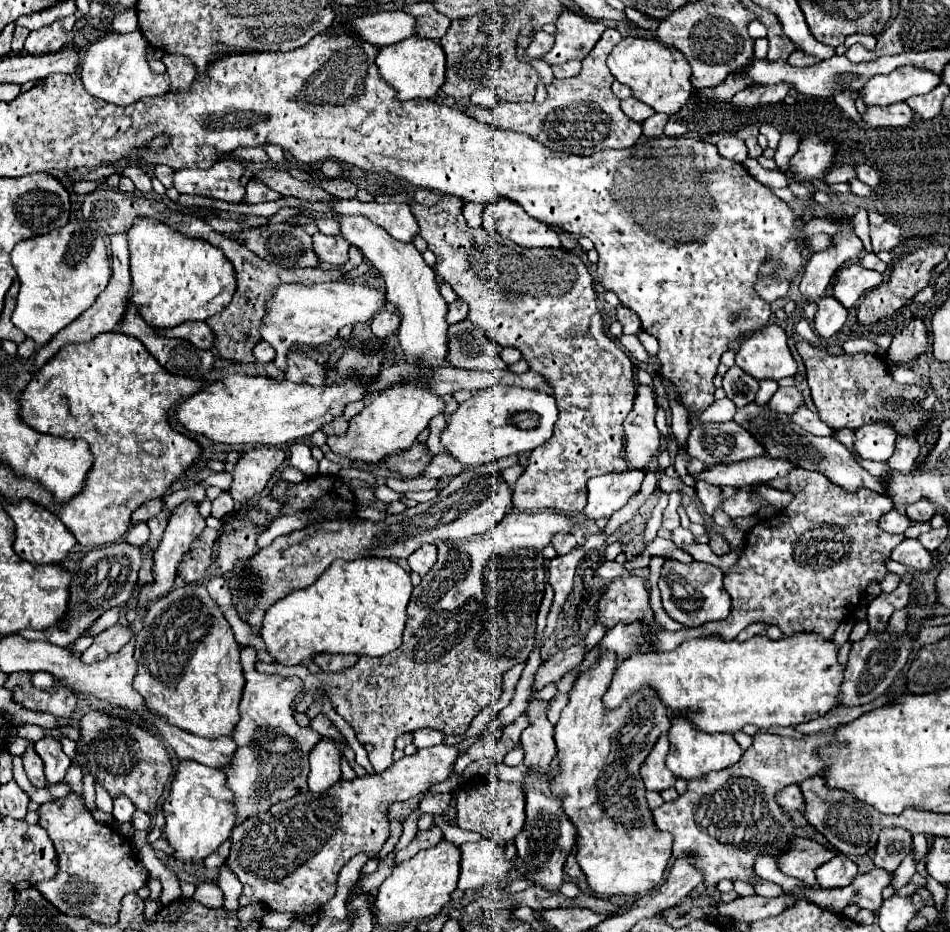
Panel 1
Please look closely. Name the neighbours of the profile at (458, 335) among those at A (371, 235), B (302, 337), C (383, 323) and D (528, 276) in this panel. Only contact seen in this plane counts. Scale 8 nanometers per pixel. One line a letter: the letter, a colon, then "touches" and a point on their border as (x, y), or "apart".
A: touches (448, 344)
B: apart
C: apart
D: touches (484, 332)

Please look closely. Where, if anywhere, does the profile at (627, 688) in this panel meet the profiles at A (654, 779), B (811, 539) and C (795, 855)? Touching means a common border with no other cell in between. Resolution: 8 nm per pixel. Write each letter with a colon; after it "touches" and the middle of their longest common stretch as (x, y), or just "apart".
A: apart
B: touches (678, 645)
C: apart

